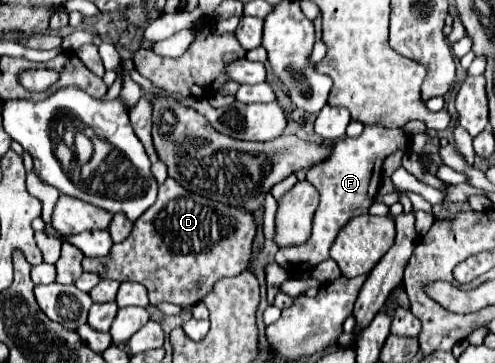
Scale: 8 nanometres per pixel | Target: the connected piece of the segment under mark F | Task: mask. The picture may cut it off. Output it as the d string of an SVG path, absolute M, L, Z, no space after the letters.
M378 123L364 127L360 137L354 139L340 139L332 145L332 157L328 157L324 163L308 169L306 179L318 189L320 193L320 203L318 209L312 217L312 235L310 239L300 245L300 247L290 247L290 249L280 249L276 253L276 263L286 269L288 273L306 273L312 271L318 263L326 261L330 257L330 247L340 233L340 229L348 223L348 219L356 215L368 213L368 207L372 205L380 181L382 181L382 163L388 155L396 153L398 149L408 151L412 137L402 133L402 141L392 135L392 129L382 127Z

